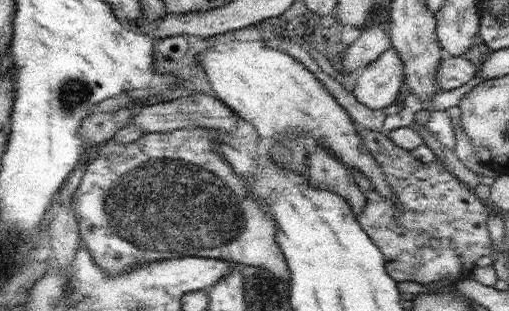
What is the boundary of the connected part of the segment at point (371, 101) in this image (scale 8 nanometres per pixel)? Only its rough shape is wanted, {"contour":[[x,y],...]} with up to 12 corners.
{"contour":[[391,47],[351,79],[365,107],[397,103],[403,60]]}

